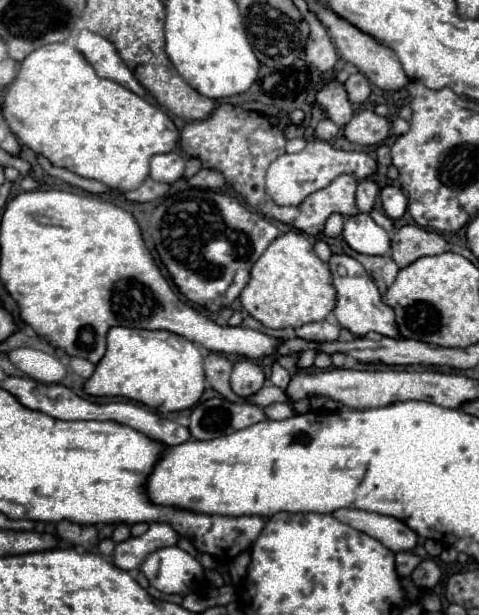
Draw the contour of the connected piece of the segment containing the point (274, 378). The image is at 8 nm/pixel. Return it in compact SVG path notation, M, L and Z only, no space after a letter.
M281 365L279 367L273 367L273 375L271 375L271 383L285 389L289 383L291 383L291 373L287 369L283 369Z

